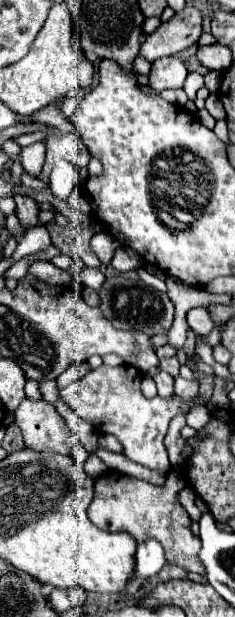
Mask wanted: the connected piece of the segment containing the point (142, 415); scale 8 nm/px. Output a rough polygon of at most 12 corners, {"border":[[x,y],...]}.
{"border":[[99,366],[63,388],[69,408],[159,472],[185,400],[145,398],[135,366]]}

